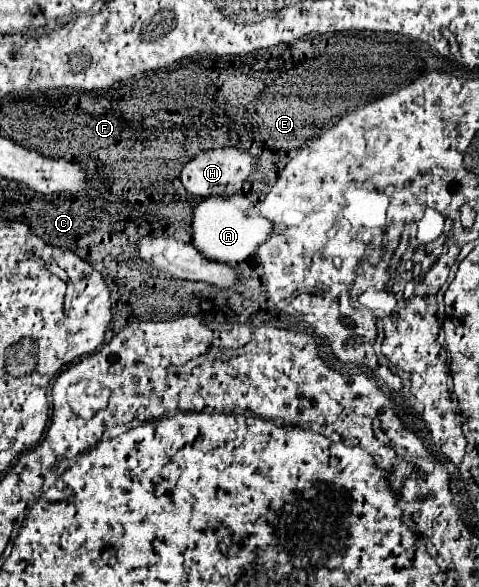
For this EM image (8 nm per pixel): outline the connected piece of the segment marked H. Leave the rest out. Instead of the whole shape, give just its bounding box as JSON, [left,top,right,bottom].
[181,147,257,197]

